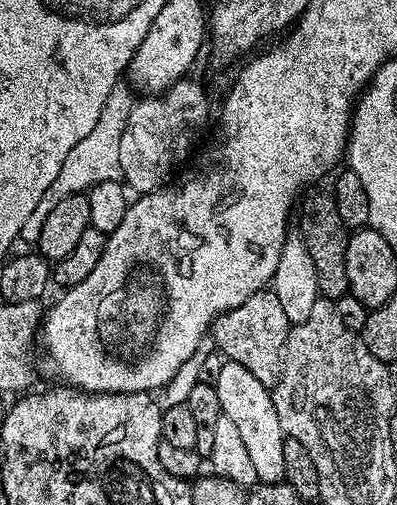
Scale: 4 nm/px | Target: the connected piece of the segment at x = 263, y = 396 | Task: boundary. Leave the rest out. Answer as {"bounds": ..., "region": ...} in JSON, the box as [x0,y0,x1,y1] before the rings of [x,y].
{"bounds":[213,361,285,482],"region":[[[224,361],[223,367],[213,377],[213,385],[217,392],[217,400],[221,400],[221,408],[233,425],[239,429],[239,435],[249,451],[253,469],[257,472],[259,482],[282,482],[285,479],[285,444],[281,420],[277,420],[277,408],[273,408],[271,390],[249,368],[241,368],[241,364]]]}

